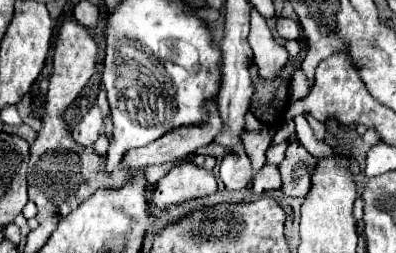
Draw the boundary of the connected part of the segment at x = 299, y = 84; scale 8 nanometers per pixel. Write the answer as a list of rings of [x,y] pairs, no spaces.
[[[298,63],[296,71],[292,73],[292,81],[290,81],[290,99],[292,101],[302,101],[302,99],[308,97],[308,93],[310,93],[310,81],[306,81],[304,71]]]

